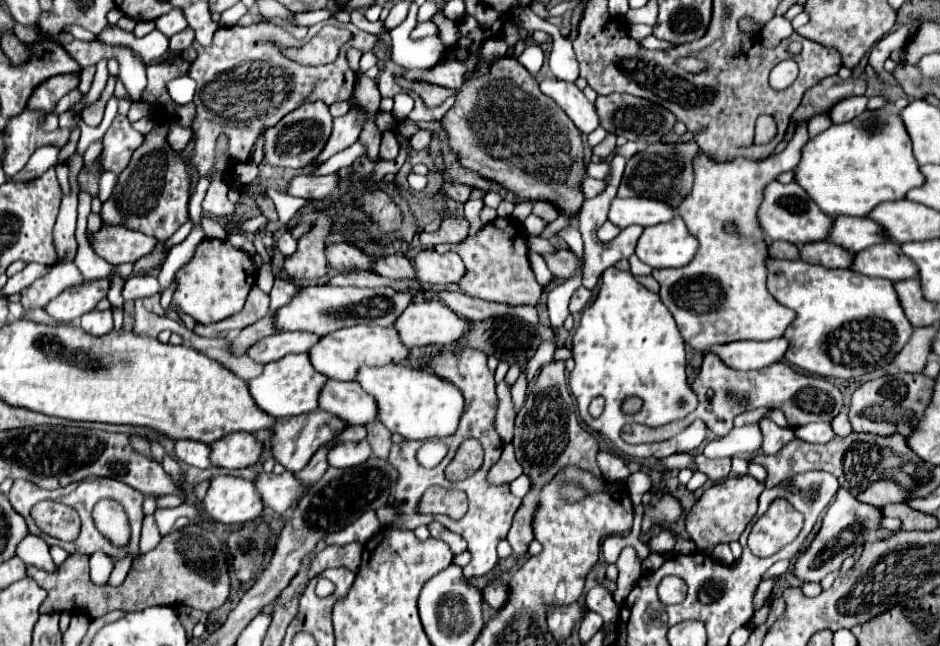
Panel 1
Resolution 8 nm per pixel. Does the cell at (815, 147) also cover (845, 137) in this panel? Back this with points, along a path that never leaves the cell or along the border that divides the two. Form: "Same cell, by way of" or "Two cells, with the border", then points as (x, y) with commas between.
Same cell, by way of (830, 140)

